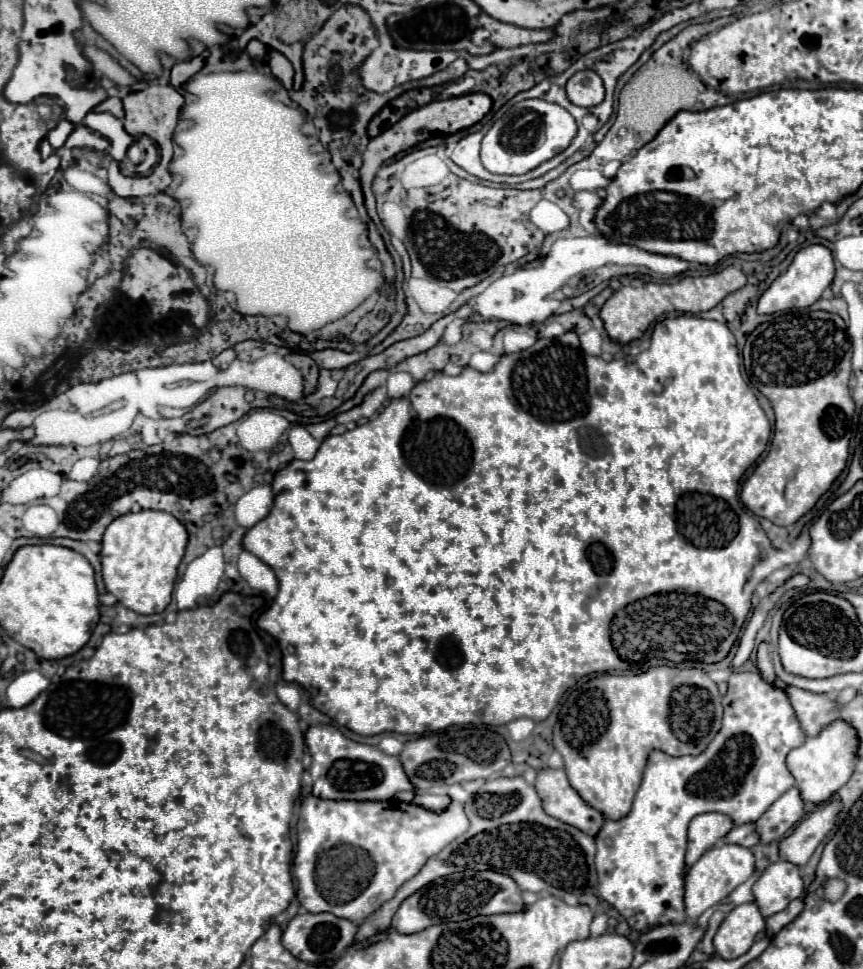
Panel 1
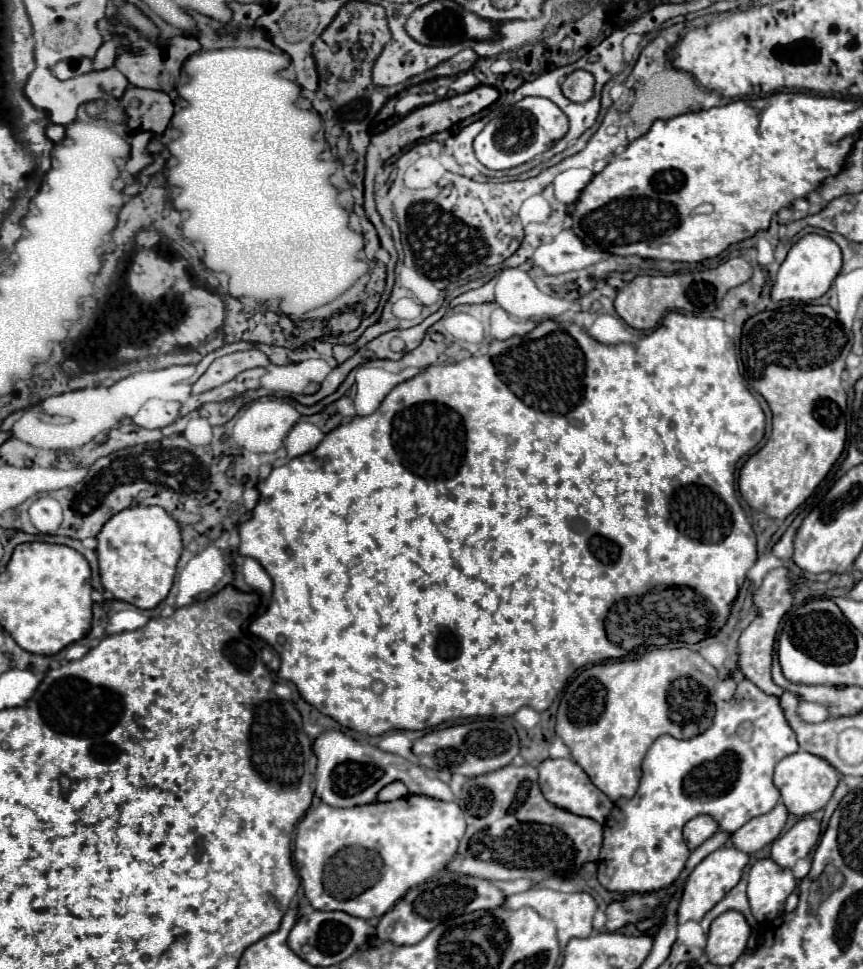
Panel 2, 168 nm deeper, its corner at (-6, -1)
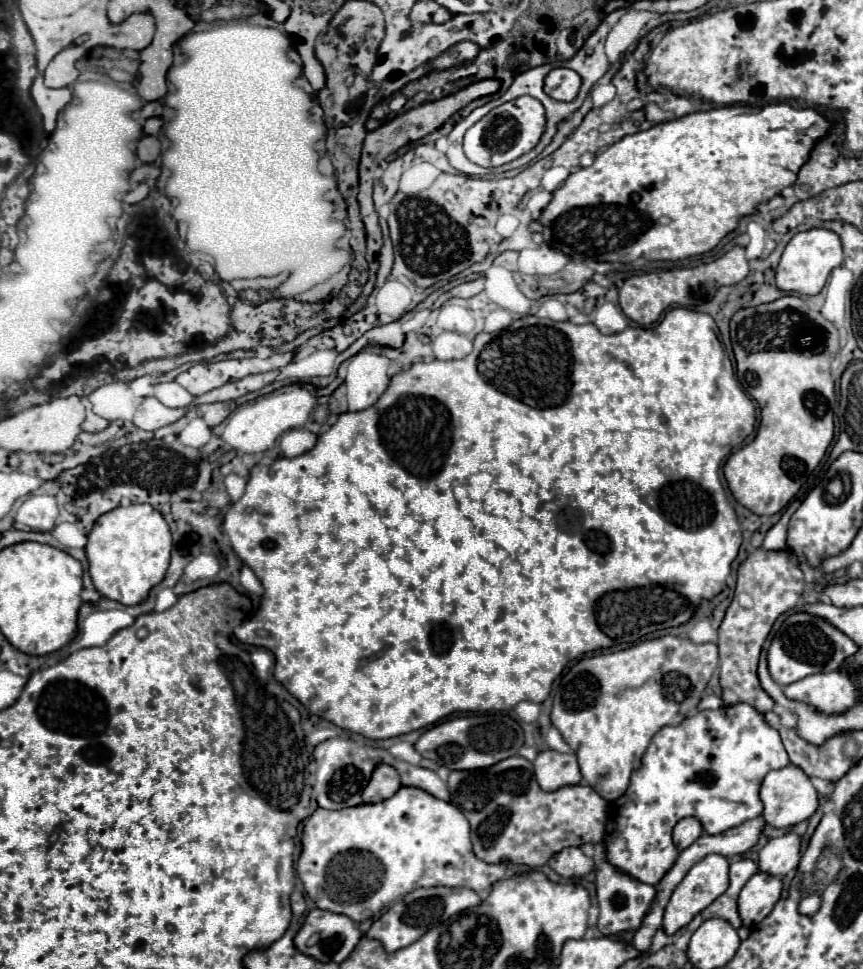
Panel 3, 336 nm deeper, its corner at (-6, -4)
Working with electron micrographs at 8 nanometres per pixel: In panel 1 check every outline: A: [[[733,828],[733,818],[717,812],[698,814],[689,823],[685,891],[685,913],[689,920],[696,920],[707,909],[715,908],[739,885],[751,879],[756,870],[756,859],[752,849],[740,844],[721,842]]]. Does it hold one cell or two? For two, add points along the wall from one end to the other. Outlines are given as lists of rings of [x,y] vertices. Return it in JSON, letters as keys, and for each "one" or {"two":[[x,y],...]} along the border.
{"A":{"two":[[721,842],[707,849],[687,869]]}}

